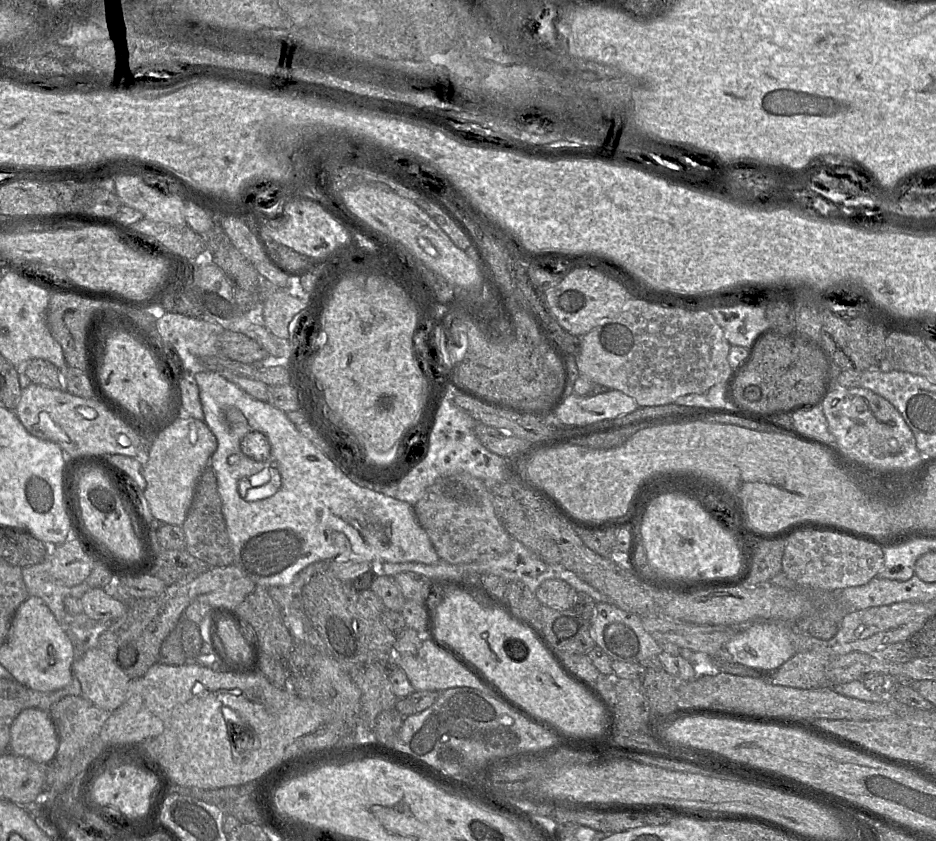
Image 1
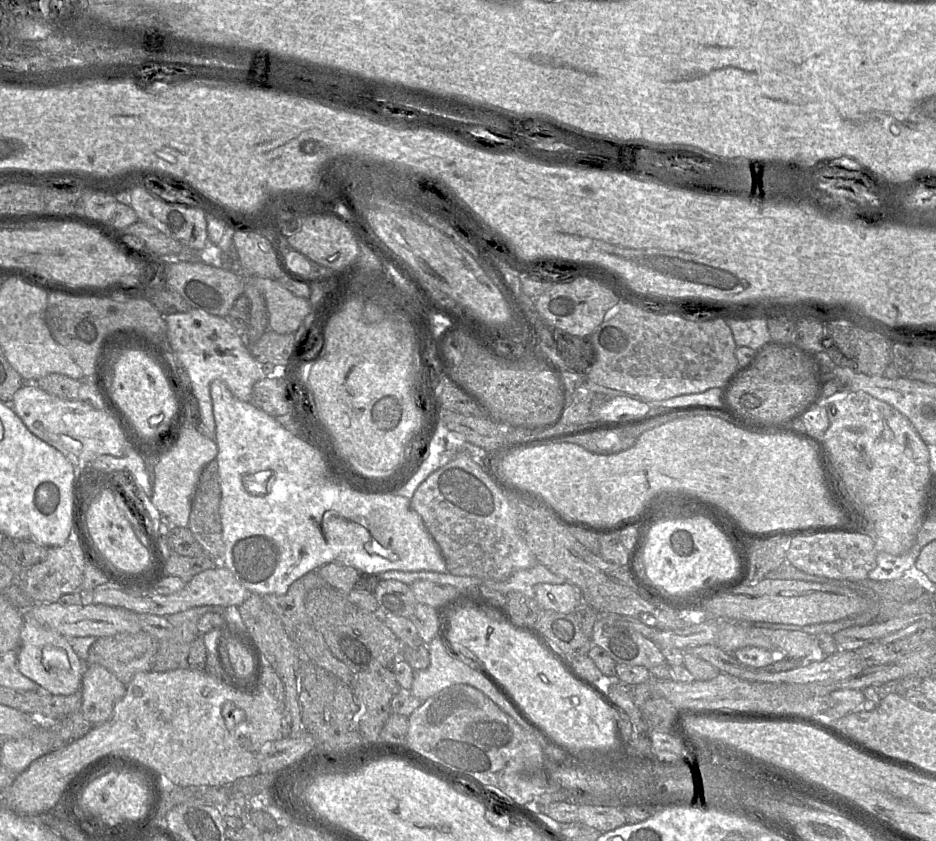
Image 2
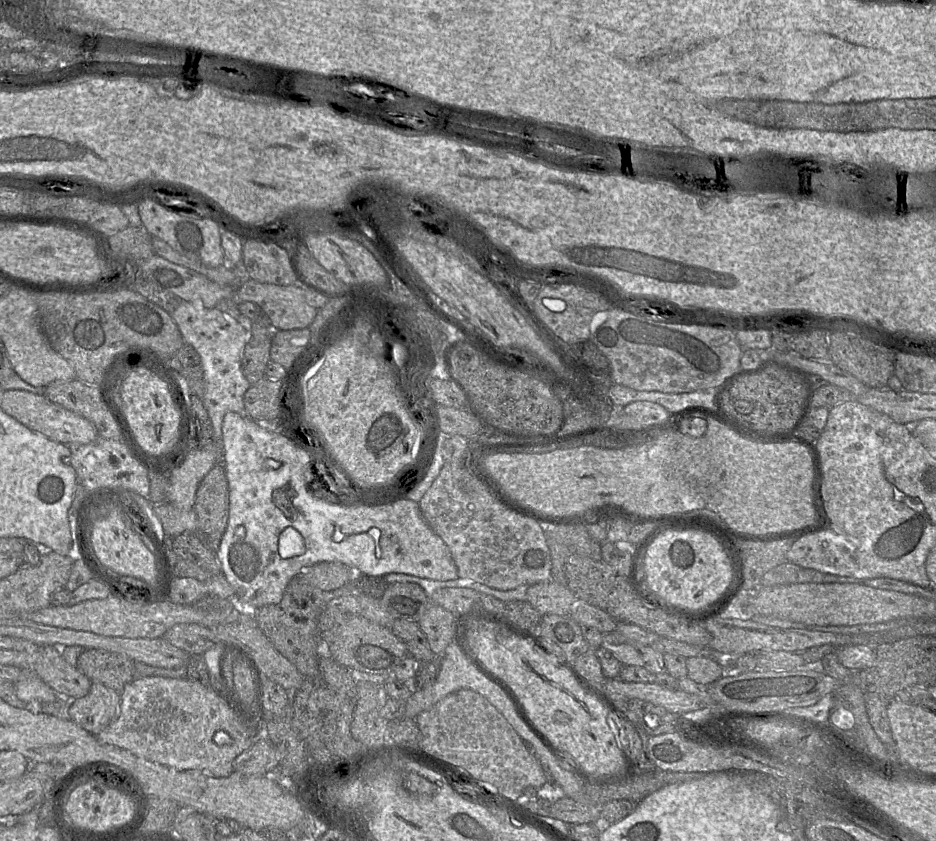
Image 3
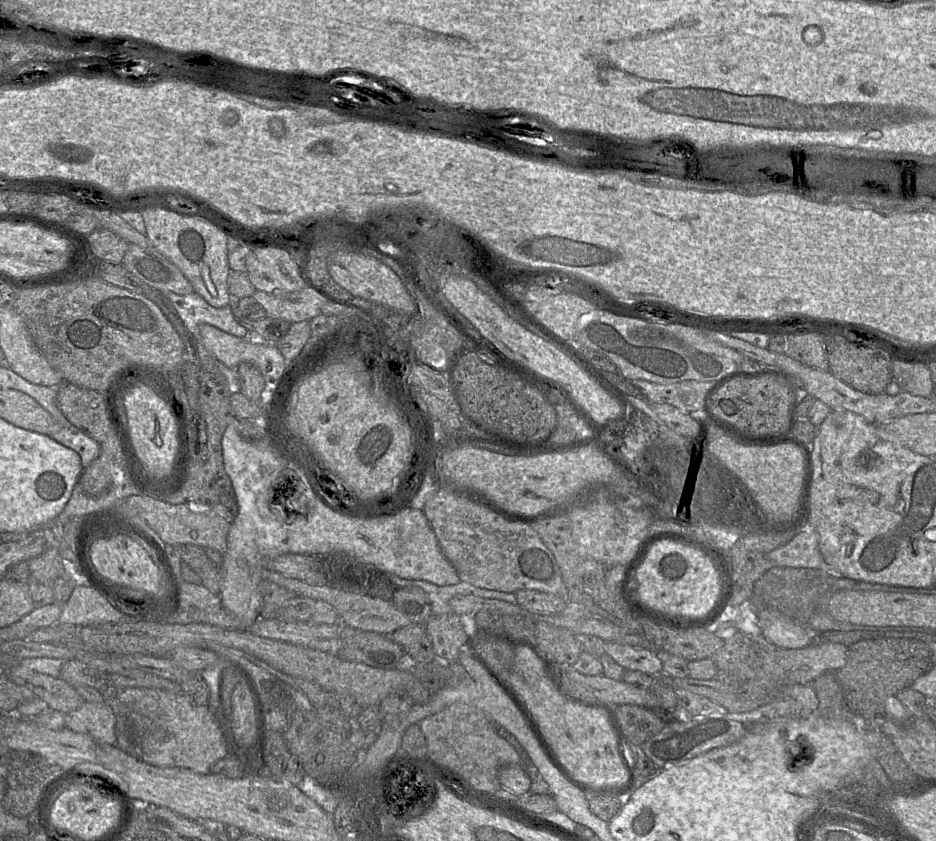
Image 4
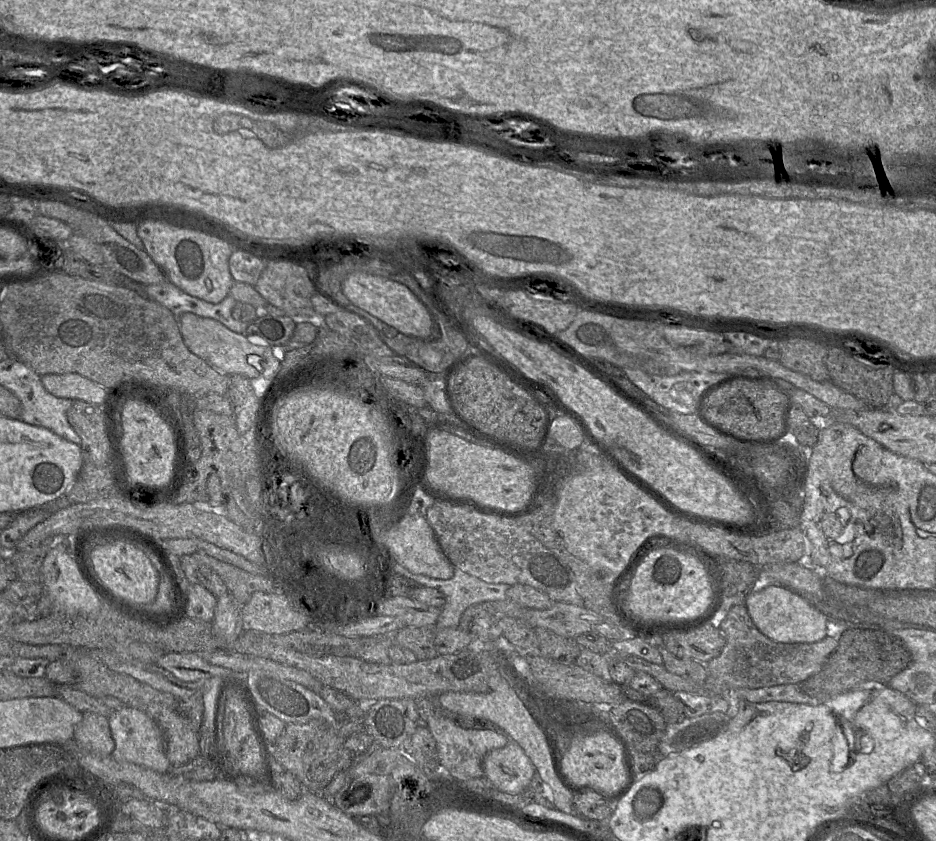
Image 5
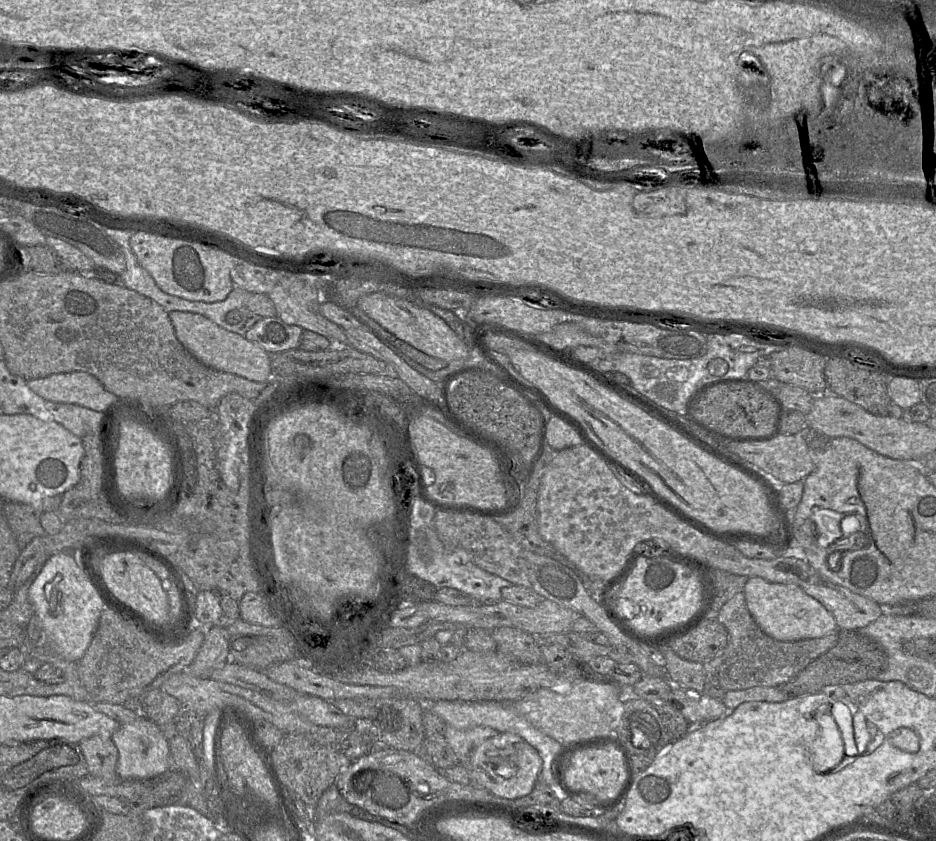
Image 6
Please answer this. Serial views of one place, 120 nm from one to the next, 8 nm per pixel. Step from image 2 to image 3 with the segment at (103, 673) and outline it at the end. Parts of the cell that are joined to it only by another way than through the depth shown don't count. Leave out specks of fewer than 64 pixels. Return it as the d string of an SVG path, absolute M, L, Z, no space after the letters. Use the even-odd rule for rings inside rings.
M92 683L89 693L70 701L70 720L97 735L117 716L120 694L101 683Z

